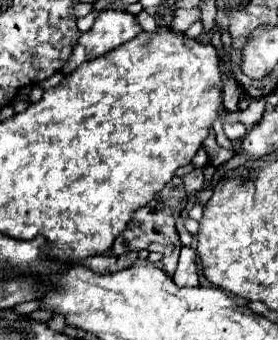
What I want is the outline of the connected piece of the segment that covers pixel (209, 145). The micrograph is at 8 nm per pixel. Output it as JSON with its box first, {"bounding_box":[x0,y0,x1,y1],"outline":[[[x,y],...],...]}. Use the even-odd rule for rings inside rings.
{"bounding_box":[203,130,233,166],"outline":[[[213,130],[209,132],[209,136],[205,138],[205,142],[203,142],[203,146],[207,148],[207,152],[209,152],[209,164],[211,166],[221,166],[223,162],[227,162],[231,156],[233,156],[233,150],[227,150],[227,148],[221,148],[217,142],[215,142],[215,136],[213,136]]]}

